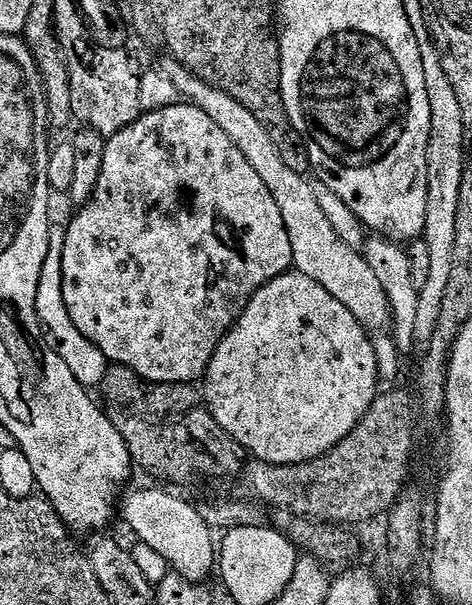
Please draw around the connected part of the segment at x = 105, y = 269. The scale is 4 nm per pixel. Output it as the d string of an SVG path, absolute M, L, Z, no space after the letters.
M178 102L163 109L142 111L141 117L131 126L119 130L119 134L108 137L103 154L103 170L99 172L99 182L93 191L93 197L76 209L75 215L65 230L65 246L62 252L63 262L63 300L71 314L79 334L87 338L109 360L110 365L122 364L144 380L156 384L191 384L200 381L209 369L219 342L232 330L237 318L251 302L251 298L267 282L293 268L291 238L287 238L287 226L283 226L283 214L279 214L279 202L263 186L263 178L255 174L251 162L239 154L239 146L227 138L211 118L194 104Z

